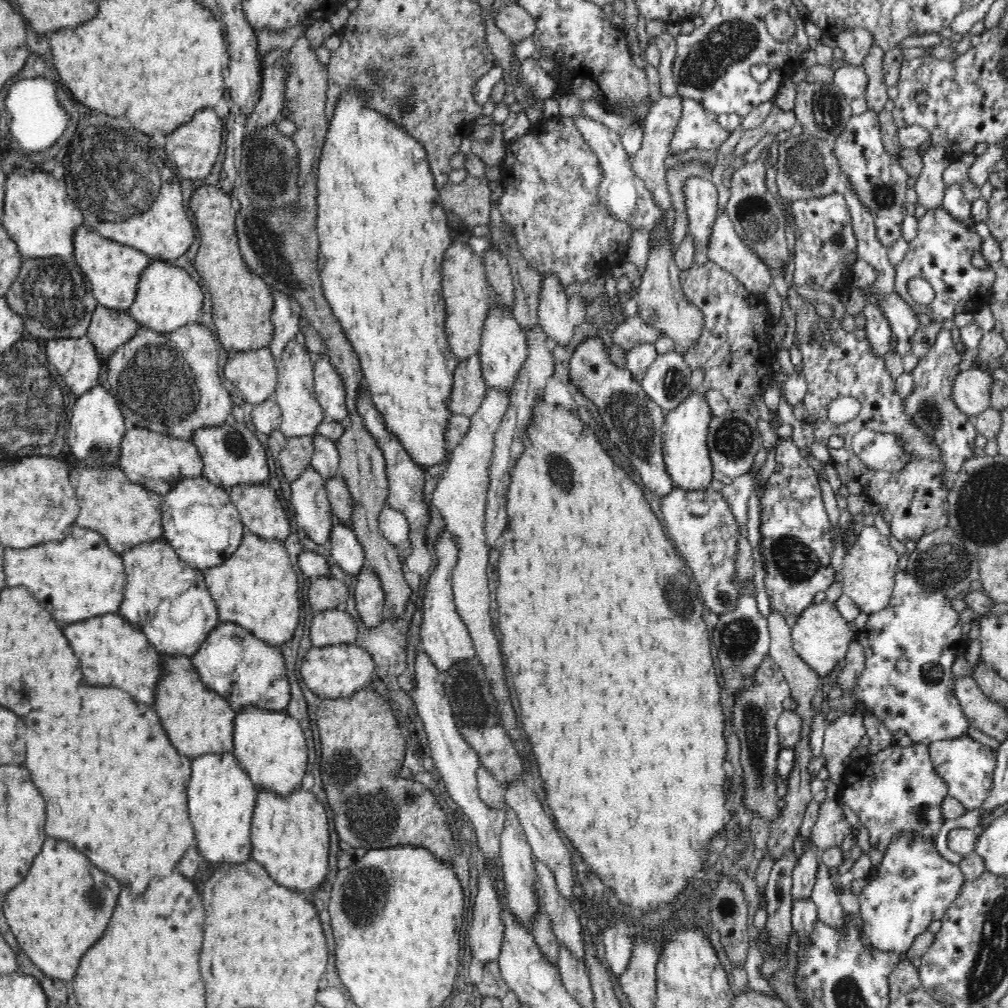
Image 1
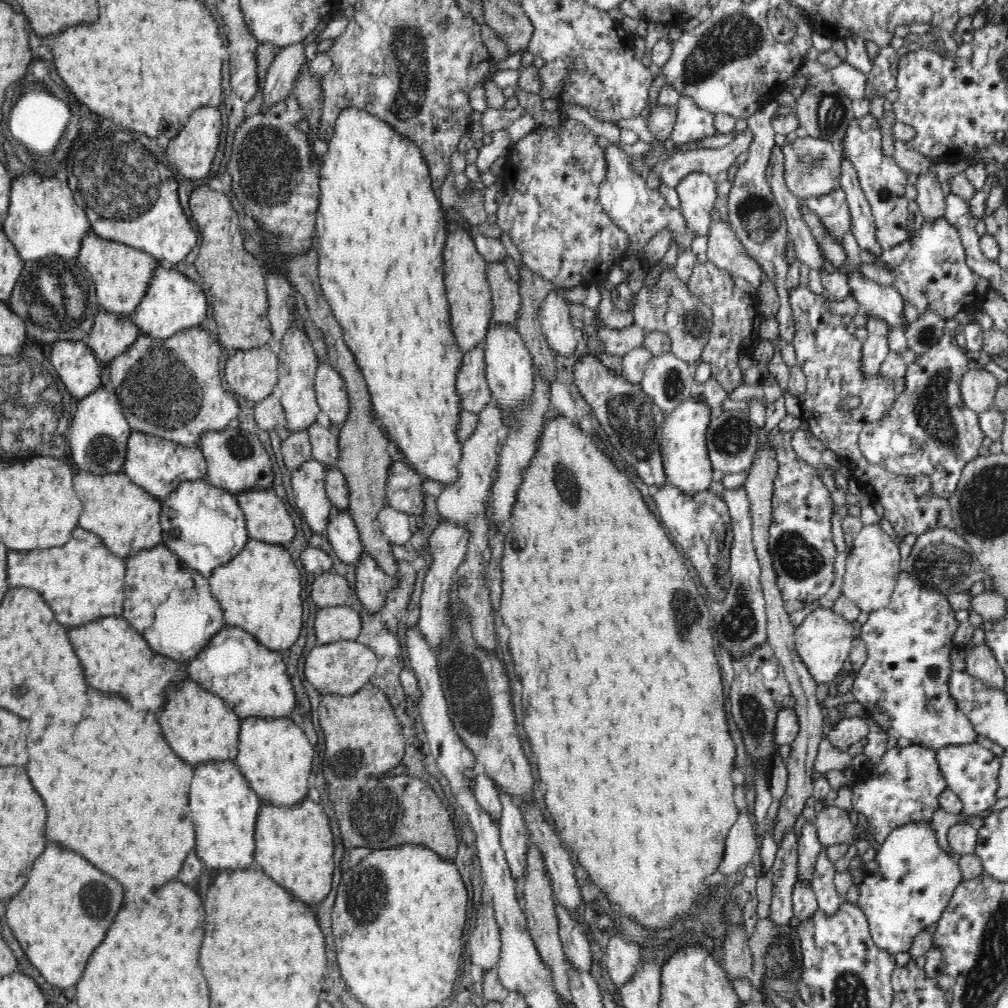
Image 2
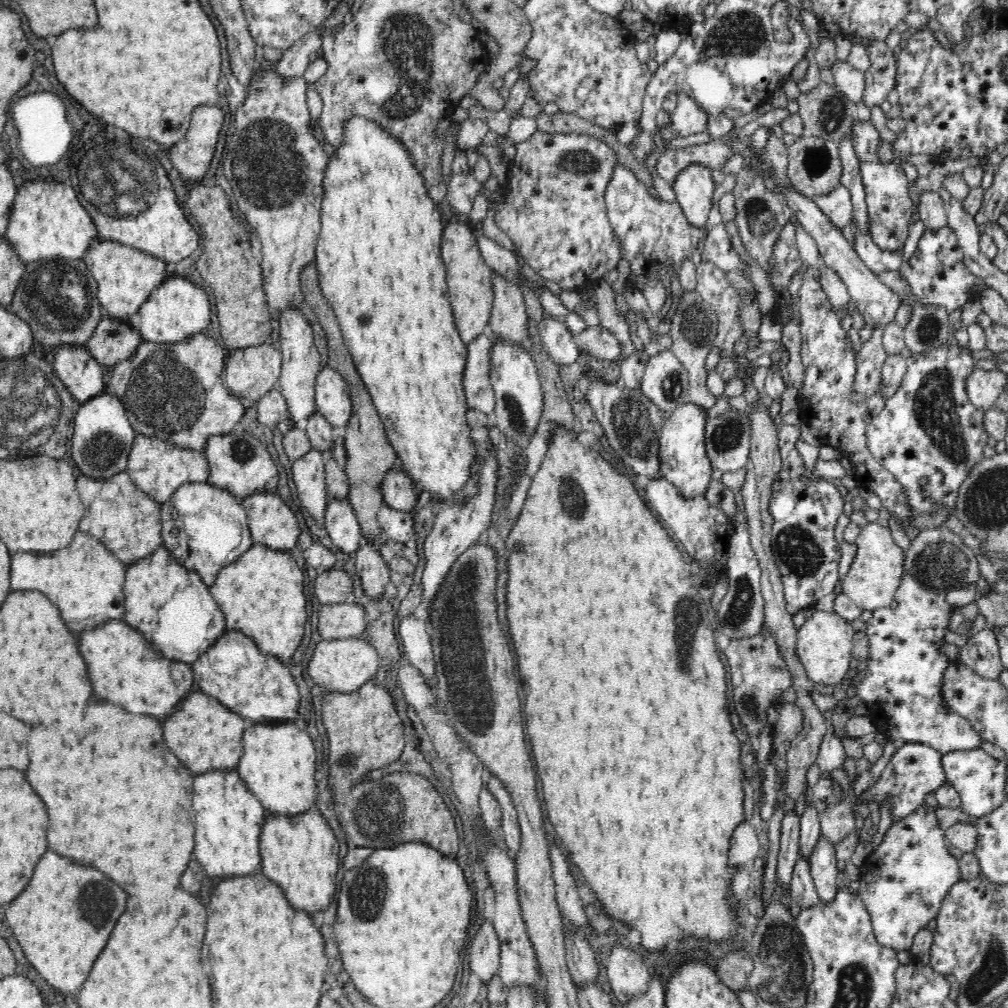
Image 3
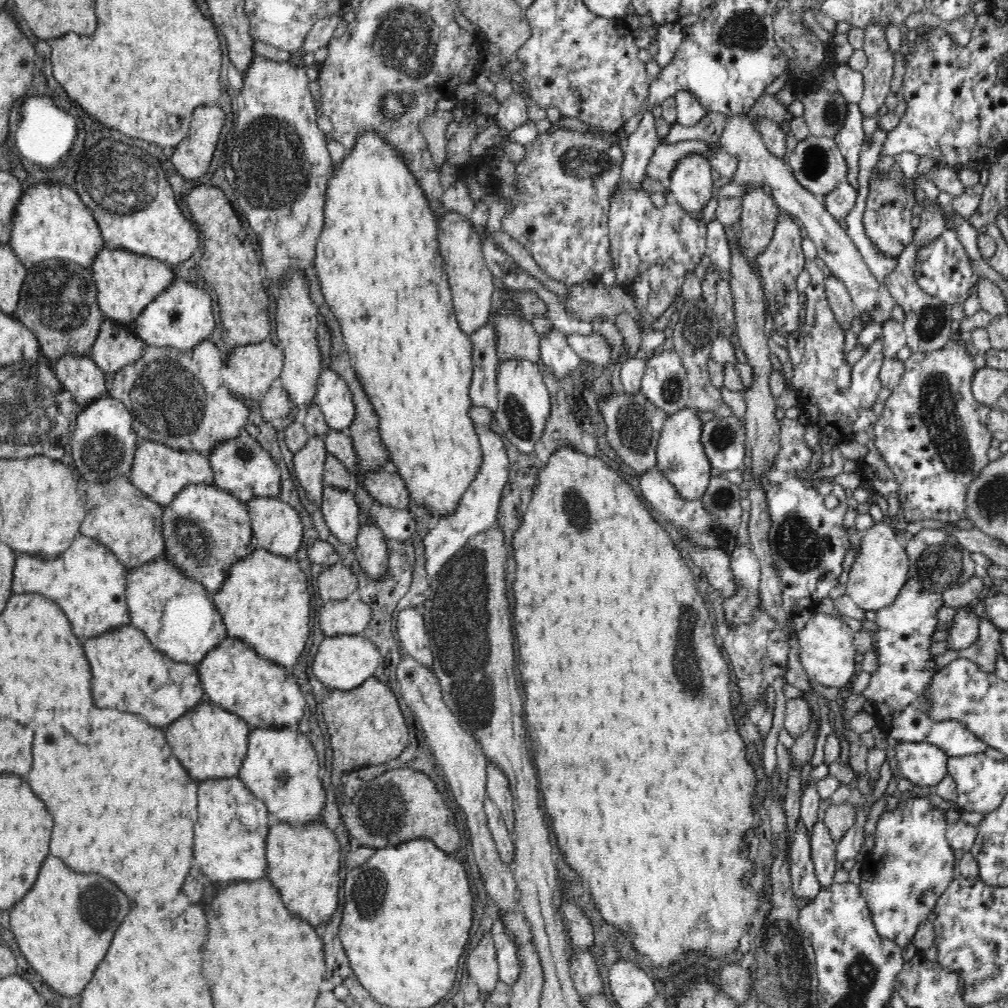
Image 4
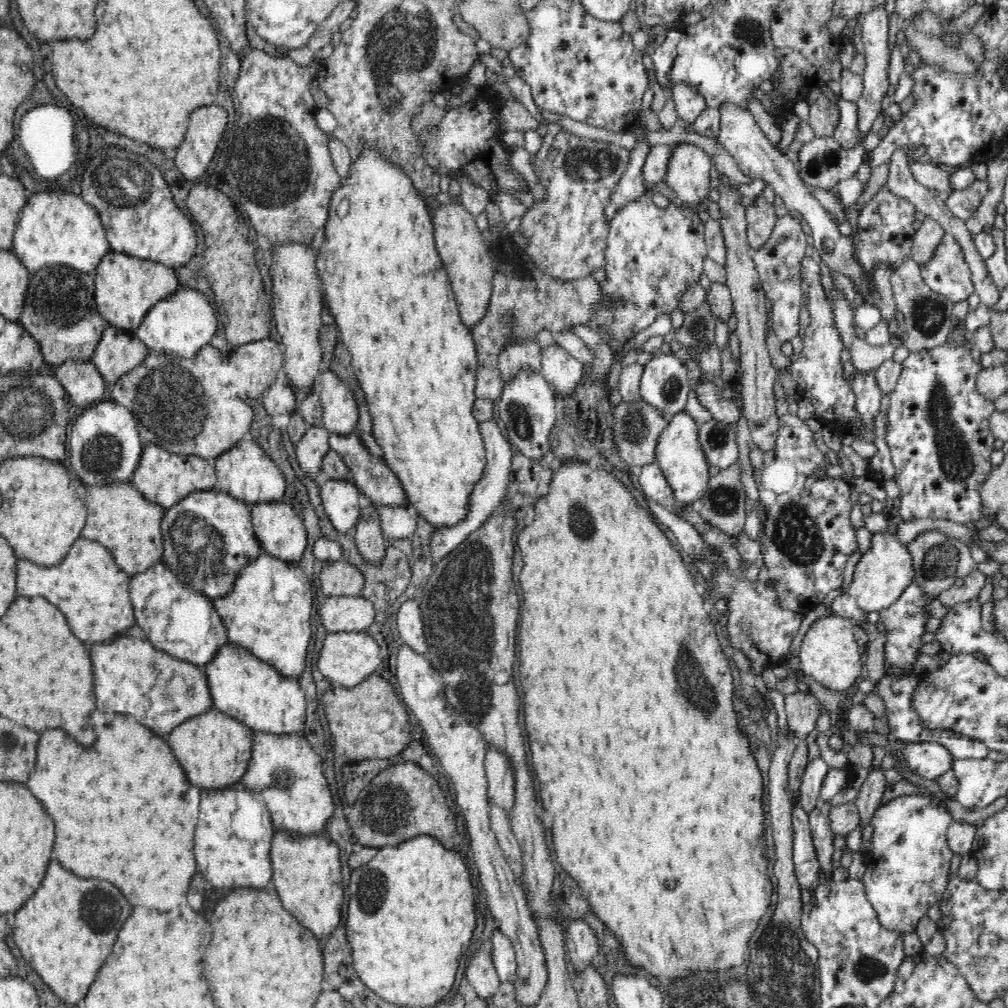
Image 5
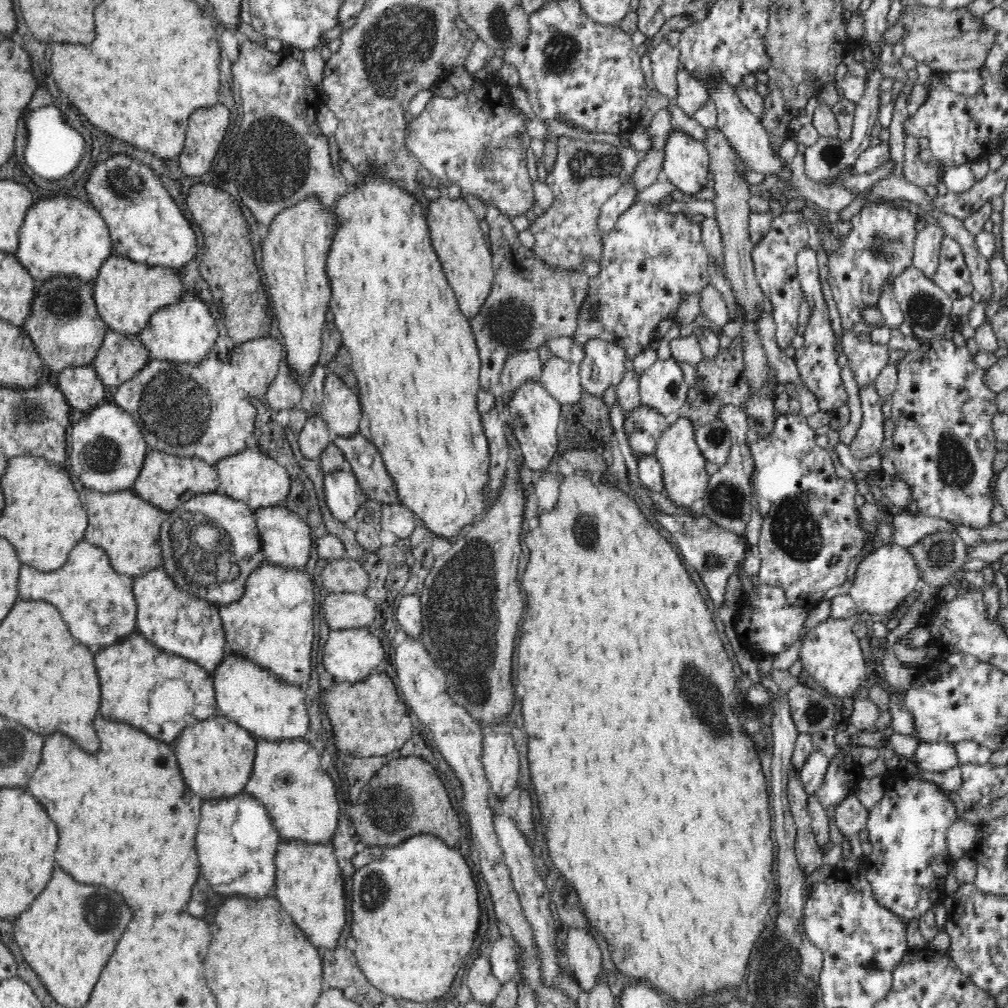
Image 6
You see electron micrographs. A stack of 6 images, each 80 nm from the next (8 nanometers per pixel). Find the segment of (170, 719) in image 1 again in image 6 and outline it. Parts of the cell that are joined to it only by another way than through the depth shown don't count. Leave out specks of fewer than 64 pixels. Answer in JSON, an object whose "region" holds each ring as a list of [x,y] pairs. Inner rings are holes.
{"region":[[[217,713],[215,717],[183,729],[174,741],[174,754],[192,792],[203,800],[224,800],[245,790],[253,773],[257,741],[248,730]]]}

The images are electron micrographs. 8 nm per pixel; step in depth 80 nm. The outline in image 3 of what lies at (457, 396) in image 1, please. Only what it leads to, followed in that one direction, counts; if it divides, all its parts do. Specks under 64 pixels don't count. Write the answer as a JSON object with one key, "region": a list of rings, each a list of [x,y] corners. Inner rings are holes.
{"region":[[[489,332],[478,335],[467,346],[465,374],[463,375],[464,395],[468,409],[493,414],[494,393],[489,378],[490,350],[493,338]]]}

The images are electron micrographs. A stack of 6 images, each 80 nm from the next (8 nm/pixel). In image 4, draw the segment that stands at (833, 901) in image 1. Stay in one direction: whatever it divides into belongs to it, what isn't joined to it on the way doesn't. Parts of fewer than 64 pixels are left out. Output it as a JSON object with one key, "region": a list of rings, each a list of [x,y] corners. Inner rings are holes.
{"region":[[[818,821],[811,832],[810,850],[814,864],[816,879],[820,883],[820,890],[834,883],[836,874],[837,842],[828,833],[824,821]]]}

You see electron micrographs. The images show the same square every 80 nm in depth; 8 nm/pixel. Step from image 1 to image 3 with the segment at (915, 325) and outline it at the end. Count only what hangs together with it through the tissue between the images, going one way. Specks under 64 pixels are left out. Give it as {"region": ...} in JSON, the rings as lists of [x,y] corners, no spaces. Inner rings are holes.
{"region":[[[789,184],[787,190],[790,191],[783,196],[784,205],[789,206],[795,212],[797,220],[806,229],[806,232],[812,236],[818,246],[820,257],[826,262],[826,267],[832,268],[842,278],[851,301],[856,305],[857,311],[862,313],[867,326],[881,327],[895,322],[897,311],[903,303],[900,296],[894,293],[894,290],[885,286],[873,274],[873,271],[863,264],[860,256],[846,242],[842,231],[830,222],[830,219],[820,211],[820,207],[812,199],[791,190]]]}

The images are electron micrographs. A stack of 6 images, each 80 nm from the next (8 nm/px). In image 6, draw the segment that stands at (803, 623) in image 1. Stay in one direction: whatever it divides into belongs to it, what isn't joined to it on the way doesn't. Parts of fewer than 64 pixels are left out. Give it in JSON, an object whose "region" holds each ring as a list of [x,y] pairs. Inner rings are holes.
{"region":[[[827,618],[816,625],[801,641],[799,659],[803,669],[815,678],[826,691],[834,696],[852,696],[859,689],[862,680],[866,678],[866,663],[860,649],[860,642],[852,628],[854,620],[851,618]]]}

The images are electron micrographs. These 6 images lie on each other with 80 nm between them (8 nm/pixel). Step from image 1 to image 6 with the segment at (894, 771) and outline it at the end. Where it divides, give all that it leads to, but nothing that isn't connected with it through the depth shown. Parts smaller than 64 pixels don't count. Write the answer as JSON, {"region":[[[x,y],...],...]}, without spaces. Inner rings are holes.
{"region":[[[920,741],[914,759],[914,764],[924,773],[948,771],[960,764],[954,746],[946,741]]]}

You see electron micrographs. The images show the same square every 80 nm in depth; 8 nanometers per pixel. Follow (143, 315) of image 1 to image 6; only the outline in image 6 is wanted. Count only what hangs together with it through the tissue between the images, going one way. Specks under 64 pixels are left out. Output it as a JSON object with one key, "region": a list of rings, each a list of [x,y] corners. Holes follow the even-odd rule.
{"region":[[[186,291],[182,294],[181,301],[158,310],[150,318],[149,324],[138,334],[138,338],[146,345],[149,358],[198,364],[204,360],[206,354],[209,354],[214,341],[218,338],[215,311],[214,305],[210,306],[208,300],[202,300]]]}

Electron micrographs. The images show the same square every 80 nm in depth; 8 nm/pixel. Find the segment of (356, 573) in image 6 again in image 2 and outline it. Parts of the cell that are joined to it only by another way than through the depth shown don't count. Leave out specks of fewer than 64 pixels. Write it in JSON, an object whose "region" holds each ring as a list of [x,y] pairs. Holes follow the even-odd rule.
{"region":[[[333,571],[316,576],[311,587],[310,595],[317,608],[346,605],[350,599],[348,582]]]}

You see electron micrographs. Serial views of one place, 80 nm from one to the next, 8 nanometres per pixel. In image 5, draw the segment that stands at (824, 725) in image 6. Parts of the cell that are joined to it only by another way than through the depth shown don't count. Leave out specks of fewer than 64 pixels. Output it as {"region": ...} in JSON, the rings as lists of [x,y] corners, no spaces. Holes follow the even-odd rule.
{"region":[[[798,691],[785,696],[784,706],[789,731],[795,735],[797,741],[805,739],[814,730],[820,705],[812,693],[803,694]]]}

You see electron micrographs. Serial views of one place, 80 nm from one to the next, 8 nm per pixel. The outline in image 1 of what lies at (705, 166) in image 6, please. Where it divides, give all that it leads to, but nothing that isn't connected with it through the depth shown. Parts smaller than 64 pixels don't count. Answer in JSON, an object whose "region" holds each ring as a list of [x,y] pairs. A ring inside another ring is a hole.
{"region":[[[705,177],[687,178],[683,185],[688,233],[697,241],[698,247],[706,249],[718,212],[716,186]]]}

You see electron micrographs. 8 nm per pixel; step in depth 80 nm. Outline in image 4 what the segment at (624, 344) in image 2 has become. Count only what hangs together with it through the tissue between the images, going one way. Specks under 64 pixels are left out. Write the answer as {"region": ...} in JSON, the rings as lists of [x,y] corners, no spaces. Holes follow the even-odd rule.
{"region":[[[596,331],[590,334],[567,335],[567,344],[574,349],[574,352],[590,363],[604,365],[612,358],[612,347],[606,337]]]}

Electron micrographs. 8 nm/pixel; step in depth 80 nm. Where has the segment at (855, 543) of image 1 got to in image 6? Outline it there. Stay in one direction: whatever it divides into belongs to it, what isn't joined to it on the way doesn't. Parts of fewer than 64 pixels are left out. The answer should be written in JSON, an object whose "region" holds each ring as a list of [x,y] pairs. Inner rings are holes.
{"region":[[[888,542],[874,548],[858,563],[849,594],[860,611],[884,614],[896,608],[908,594],[915,592],[914,588],[920,577],[916,561],[909,549],[895,542]]]}

